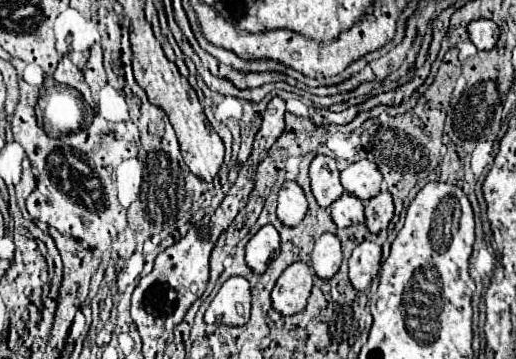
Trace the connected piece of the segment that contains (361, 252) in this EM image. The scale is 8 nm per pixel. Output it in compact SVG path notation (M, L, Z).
M375 242L359 244L349 258L349 280L355 290L365 290L381 268L381 246Z

